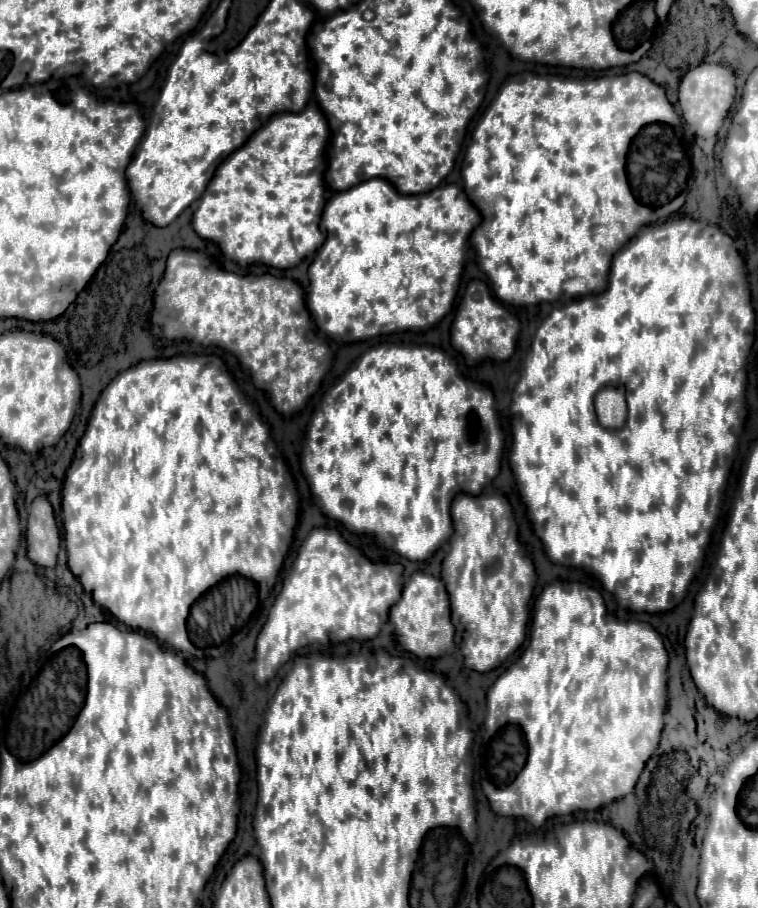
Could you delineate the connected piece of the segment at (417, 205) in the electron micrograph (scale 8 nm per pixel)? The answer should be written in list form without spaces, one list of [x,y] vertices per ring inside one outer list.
[[[371,178],[367,182],[361,182],[349,190],[341,190],[335,192],[327,206],[325,212],[321,216],[321,228],[327,230],[327,238],[323,242],[323,246],[319,248],[313,264],[309,266],[309,290],[307,290],[307,308],[315,318],[317,328],[331,340],[363,340],[363,338],[375,338],[375,336],[383,336],[383,334],[391,334],[391,332],[399,332],[399,330],[421,330],[421,328],[429,328],[433,324],[437,324],[453,306],[455,300],[455,292],[459,286],[459,276],[463,270],[463,260],[465,260],[465,252],[469,246],[469,236],[473,232],[473,228],[481,222],[481,214],[475,208],[475,204],[467,198],[465,190],[459,188],[457,184],[447,184],[447,186],[437,186],[431,192],[425,194],[399,194],[395,190],[395,186],[385,180],[385,178]]]

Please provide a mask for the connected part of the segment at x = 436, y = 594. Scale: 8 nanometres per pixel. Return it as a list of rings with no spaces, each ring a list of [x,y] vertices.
[[[415,572],[405,582],[401,600],[391,608],[389,620],[395,624],[395,634],[399,636],[399,648],[419,658],[439,658],[453,648],[455,626],[451,622],[449,594],[441,578],[435,578],[425,572]]]

